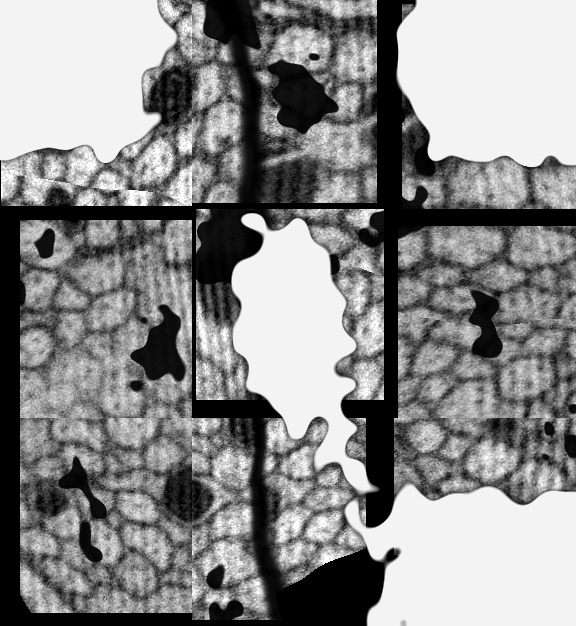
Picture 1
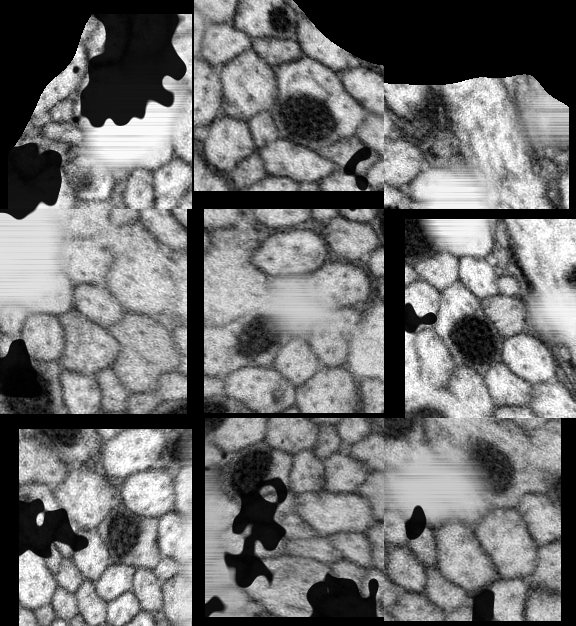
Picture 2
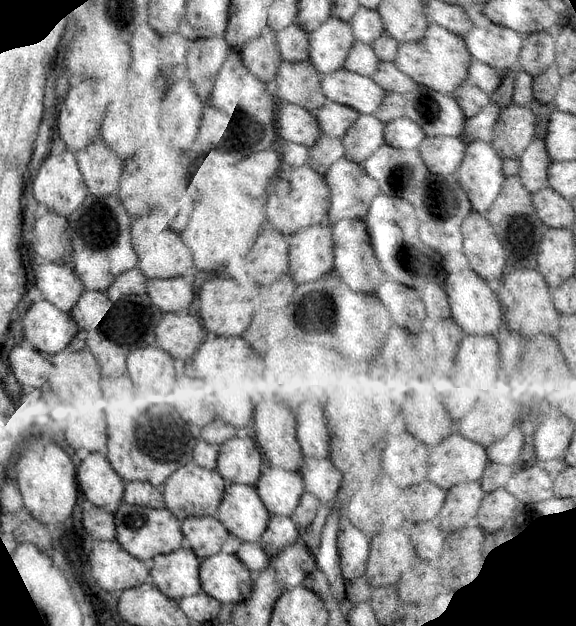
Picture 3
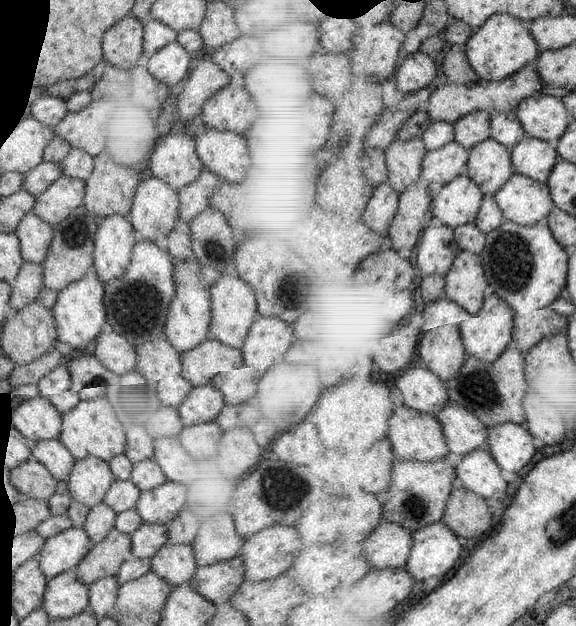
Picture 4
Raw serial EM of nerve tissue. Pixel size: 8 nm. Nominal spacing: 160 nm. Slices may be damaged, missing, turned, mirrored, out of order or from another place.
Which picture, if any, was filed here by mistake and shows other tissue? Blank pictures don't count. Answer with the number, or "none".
none

